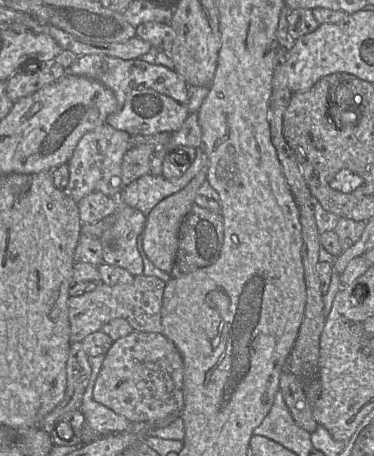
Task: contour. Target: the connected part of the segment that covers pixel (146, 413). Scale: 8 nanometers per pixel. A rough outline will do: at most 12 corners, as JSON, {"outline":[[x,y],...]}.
{"outline":[[133,331],[105,354],[93,398],[132,424],[180,416],[182,356]]}

